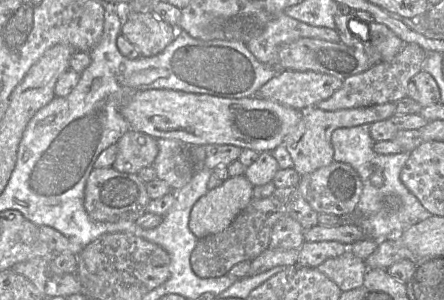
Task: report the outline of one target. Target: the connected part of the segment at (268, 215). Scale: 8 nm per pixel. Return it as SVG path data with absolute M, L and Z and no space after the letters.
M298 186L276 188L274 192L263 199L252 198L249 204L235 217L231 224L223 231L200 238L191 253L190 264L194 273L201 278L216 278L226 275L239 262L253 261L269 247L272 228L283 217L291 217L299 222L302 228L309 229L318 224L318 215L302 196Z

